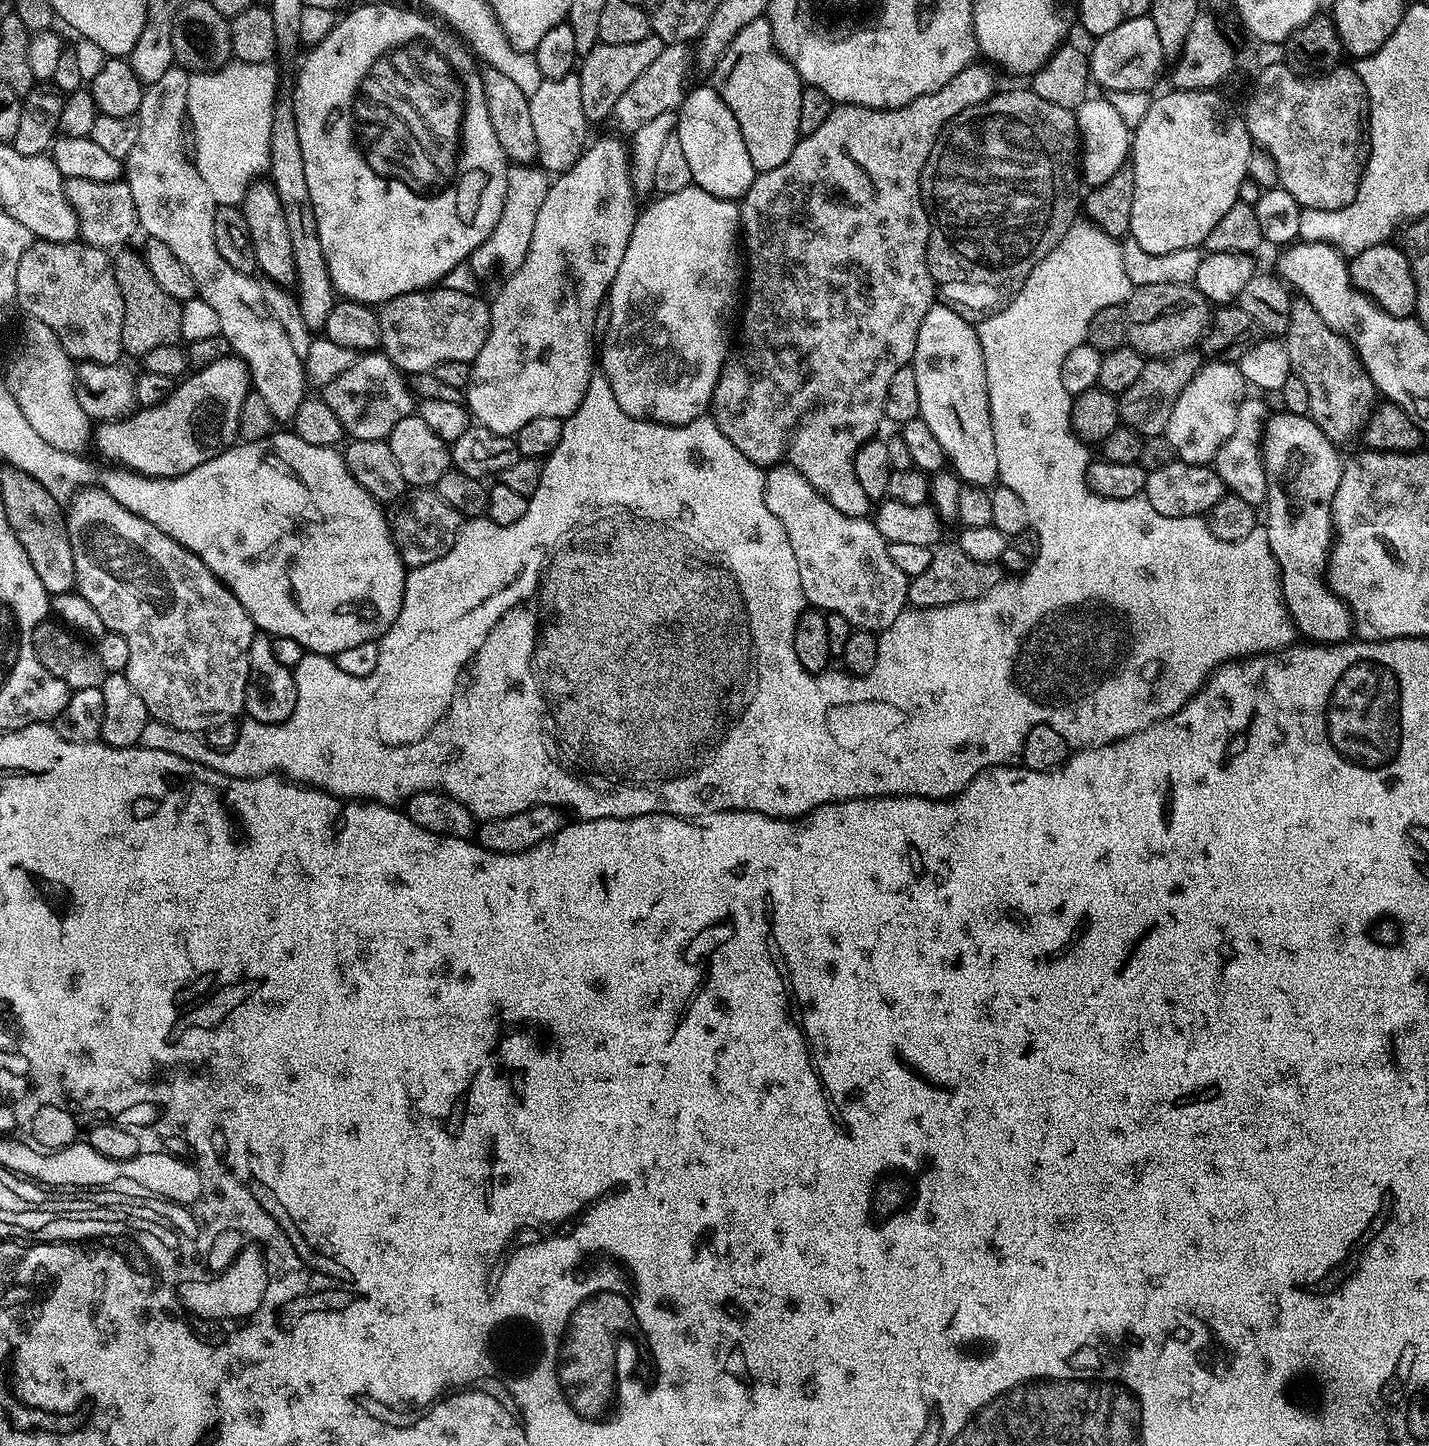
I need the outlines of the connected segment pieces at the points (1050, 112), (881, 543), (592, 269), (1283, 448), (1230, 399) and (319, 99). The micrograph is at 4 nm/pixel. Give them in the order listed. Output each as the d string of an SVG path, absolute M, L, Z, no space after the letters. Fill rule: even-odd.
M1027 87L1012 88L1009 92L997 91L986 102L962 110L962 114L955 116L942 130L934 150L930 150L930 158L926 158L926 166L920 175L920 197L924 199L928 224L932 227L928 239L928 269L932 281L937 284L939 295L949 305L959 309L962 318L975 321L976 312L991 314L1011 300L1018 290L1022 290L1026 278L1030 278L1030 270L1034 270L1034 266L1038 266L1038 262L1042 262L1042 258L1046 258L1046 254L1050 254L1050 250L1058 246L1066 230L1070 230L1070 226L1077 223L1078 213L1082 208L1082 176L1078 171L1079 152L1080 138L1075 111L1054 106L1054 102L1046 102L1046 98L1038 98L1038 94L1034 94Z
M783 462L769 467L764 472L764 501L774 514L782 522L786 530L786 538L790 538L790 546L794 546L794 558L798 558L798 574L800 585L804 591L805 601L813 609L825 614L833 612L842 614L851 622L853 629L866 632L883 633L884 629L898 618L898 614L905 611L908 604L908 581L909 577L894 566L894 562L888 553L889 543L878 534L875 523L863 516L847 516L842 510L834 510L826 498L822 498L802 478L797 468Z
M612 136L595 140L585 147L574 166L559 173L549 183L546 202L542 202L542 210L538 210L534 238L530 238L522 266L499 285L500 293L491 297L492 328L482 350L478 350L470 362L472 373L466 389L466 407L479 427L488 428L494 434L515 437L516 432L533 418L563 421L572 416L594 374L592 327L612 288L614 274L618 274L618 266L622 266L622 257L626 254L638 215L638 192L632 183L629 145Z
M1281 411L1279 415L1275 415L1268 422L1262 447L1268 487L1266 527L1270 538L1270 550L1280 567L1280 589L1284 595L1284 605L1289 618L1292 619L1292 625L1305 641L1313 644L1342 644L1354 632L1352 612L1337 596L1328 577L1334 543L1332 503L1334 494L1338 494L1338 482L1344 473L1344 464L1342 459L1340 460L1341 449L1328 441L1322 430L1318 430L1311 416L1296 416L1286 411Z
M1213 359L1205 362L1198 374L1190 378L1186 390L1178 394L1178 402L1174 402L1174 410L1170 414L1170 422L1166 422L1164 437L1174 446L1177 457L1188 464L1207 464L1211 465L1215 461L1218 450L1234 434L1234 425L1238 423L1238 406L1246 399L1246 385L1240 373L1239 363Z
M364 4L361 8L354 9L345 20L337 19L328 36L309 51L312 53L305 58L304 65L301 66L300 73L296 76L296 89L293 90L292 97L290 97L298 128L298 143L302 146L302 166L306 170L306 187L310 190L310 202L314 206L314 218L318 218L318 238L322 238L322 254L326 254L326 266L330 270L332 286L343 299L356 300L360 304L369 306L382 306L387 300L393 300L402 294L423 292L426 288L439 285L443 281L440 280L443 276L450 275L459 264L461 267L467 261L470 253L478 250L478 246L482 246L482 242L486 242L486 238L490 238L494 226L498 226L498 218L502 218L502 204L506 202L506 178L508 177L510 161L505 156L498 138L494 135L494 126L490 126L490 110L486 110L486 94L484 93L484 77L481 75L481 65L472 49L456 32L443 23L437 22L431 15L420 10L415 11L411 12L408 8L399 8L396 4Z

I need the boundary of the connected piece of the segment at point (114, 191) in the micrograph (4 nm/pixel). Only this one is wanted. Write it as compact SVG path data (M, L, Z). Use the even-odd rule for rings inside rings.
M67 178L64 181L66 198L80 222L79 239L83 243L105 250L120 250L138 232L134 194L130 194L127 179L110 182L90 182L90 178ZM124 244L124 245L123 245Z

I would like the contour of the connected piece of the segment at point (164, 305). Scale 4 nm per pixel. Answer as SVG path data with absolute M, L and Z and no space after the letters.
M121 251L114 260L118 290L122 290L122 302L124 303L122 346L129 357L132 355L136 358L143 358L157 346L181 343L181 301L170 298L170 294L166 294L166 290L162 290L162 286L158 286L158 282L154 282L154 274L150 274L143 257L137 253L135 256L134 253L128 251Z

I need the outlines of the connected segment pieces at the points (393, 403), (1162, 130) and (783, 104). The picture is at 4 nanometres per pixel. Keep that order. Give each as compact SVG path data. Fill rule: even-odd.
M373 350L357 355L354 366L334 378L334 382L323 385L322 399L330 410L334 410L338 422L342 422L345 433L352 440L387 440L390 430L402 422L402 418L413 415L417 397L412 397L409 377L390 362L383 351Z
M1168 90L1165 96L1160 96L1149 103L1146 110L1146 118L1134 130L1132 136L1132 146L1130 149L1130 167L1134 174L1134 206L1130 210L1130 226L1128 231L1131 239L1142 246L1142 250L1150 250L1150 254L1170 254L1170 250L1186 250L1187 248L1200 248L1204 239L1218 226L1222 219L1222 214L1230 210L1238 202L1238 186L1246 179L1248 171L1246 162L1250 162L1250 154L1254 150L1252 135L1246 130L1244 117L1239 111L1236 112L1220 97L1221 93L1216 90L1207 92L1182 92L1179 90Z
M759 16L750 22L750 26L742 26L742 30L734 34L734 42L730 42L721 54L711 76L716 93L726 106L730 106L742 129L746 151L750 153L750 162L754 162L757 173L782 166L782 162L794 154L794 146L800 141L798 113L805 85L794 66L776 48L771 22Z

